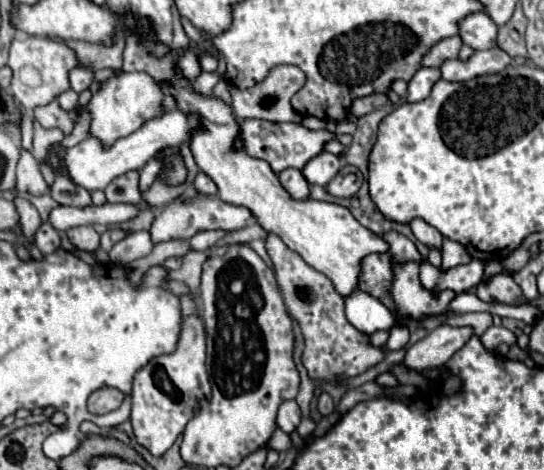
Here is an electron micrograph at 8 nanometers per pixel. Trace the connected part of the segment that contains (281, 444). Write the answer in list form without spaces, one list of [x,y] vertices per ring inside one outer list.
[[[277,429],[277,431],[273,433],[273,437],[269,439],[267,445],[269,445],[271,449],[275,449],[275,451],[287,451],[287,449],[291,447],[291,439],[289,439],[287,433],[283,433],[281,429]]]

